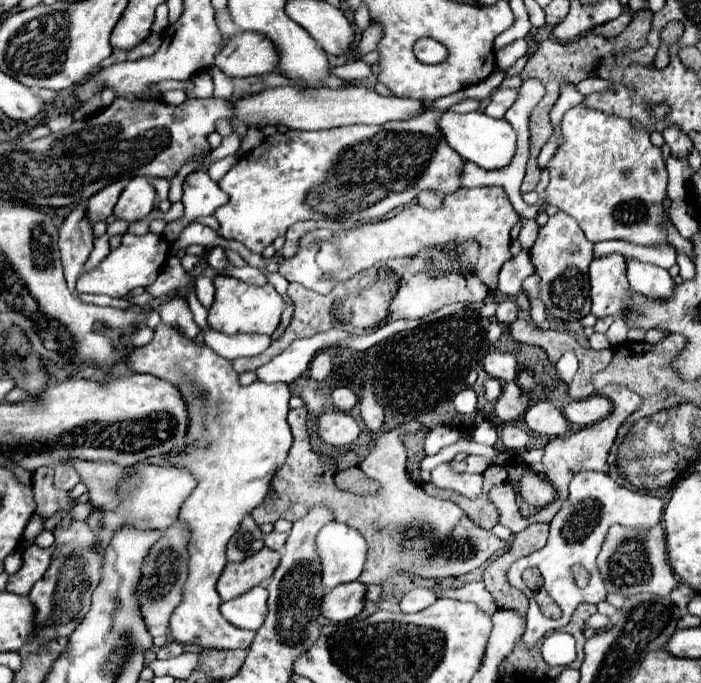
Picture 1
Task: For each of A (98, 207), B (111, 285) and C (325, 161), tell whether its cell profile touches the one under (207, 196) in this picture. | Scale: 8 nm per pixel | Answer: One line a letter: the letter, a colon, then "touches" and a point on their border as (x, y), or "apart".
A: apart
B: touches (166, 240)
C: touches (226, 194)

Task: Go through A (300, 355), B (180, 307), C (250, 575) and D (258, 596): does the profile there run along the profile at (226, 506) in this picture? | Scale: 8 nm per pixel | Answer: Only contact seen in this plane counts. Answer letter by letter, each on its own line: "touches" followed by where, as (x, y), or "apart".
A: touches (273, 382)
B: touches (177, 329)
C: touches (217, 582)
D: touches (231, 623)

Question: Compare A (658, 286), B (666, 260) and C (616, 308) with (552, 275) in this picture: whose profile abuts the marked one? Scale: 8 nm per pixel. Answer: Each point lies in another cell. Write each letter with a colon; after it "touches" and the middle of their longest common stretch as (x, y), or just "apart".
A: apart
B: touches (592, 250)
C: touches (590, 285)

